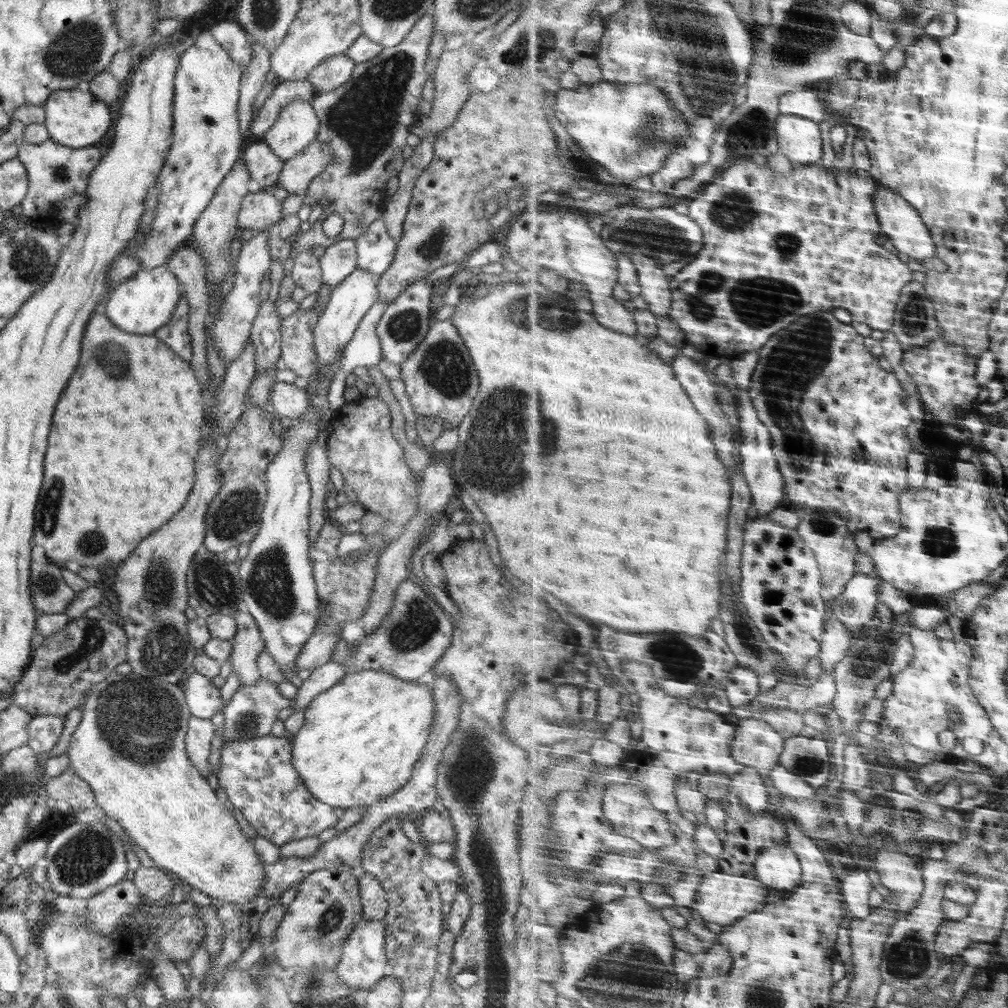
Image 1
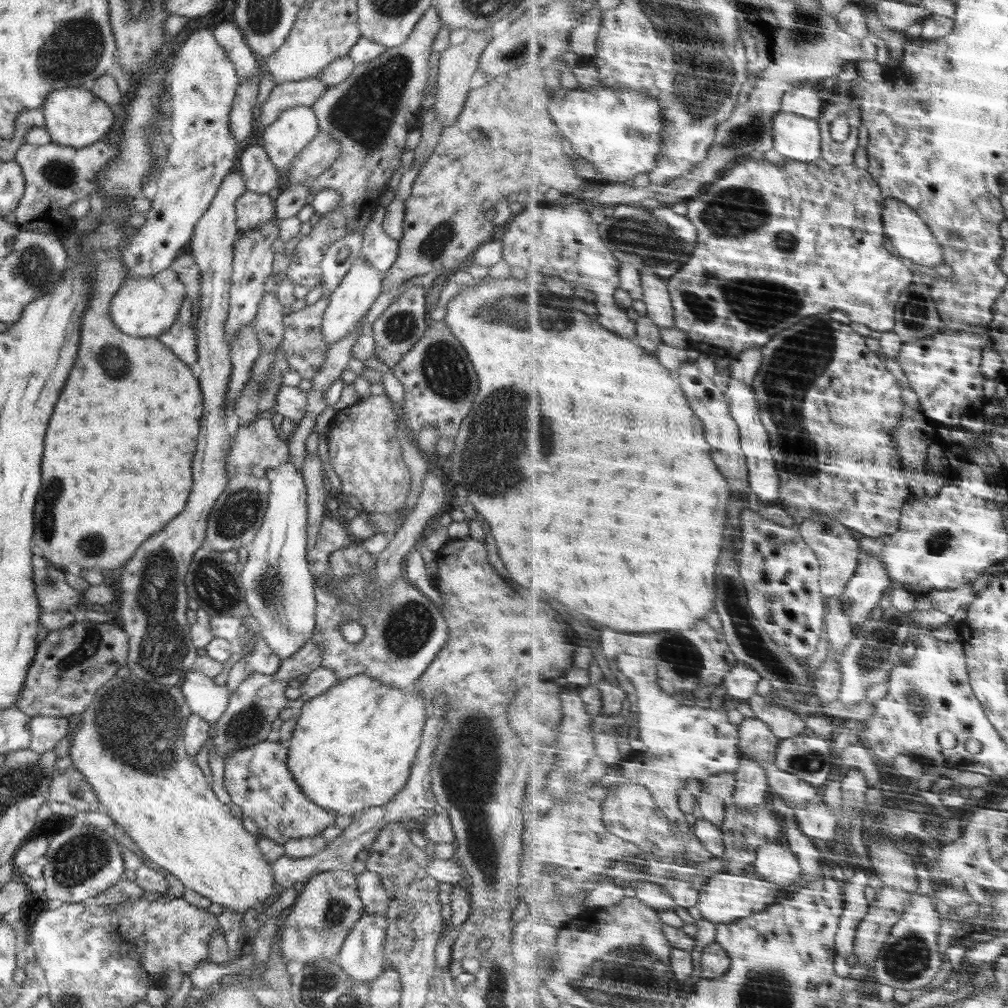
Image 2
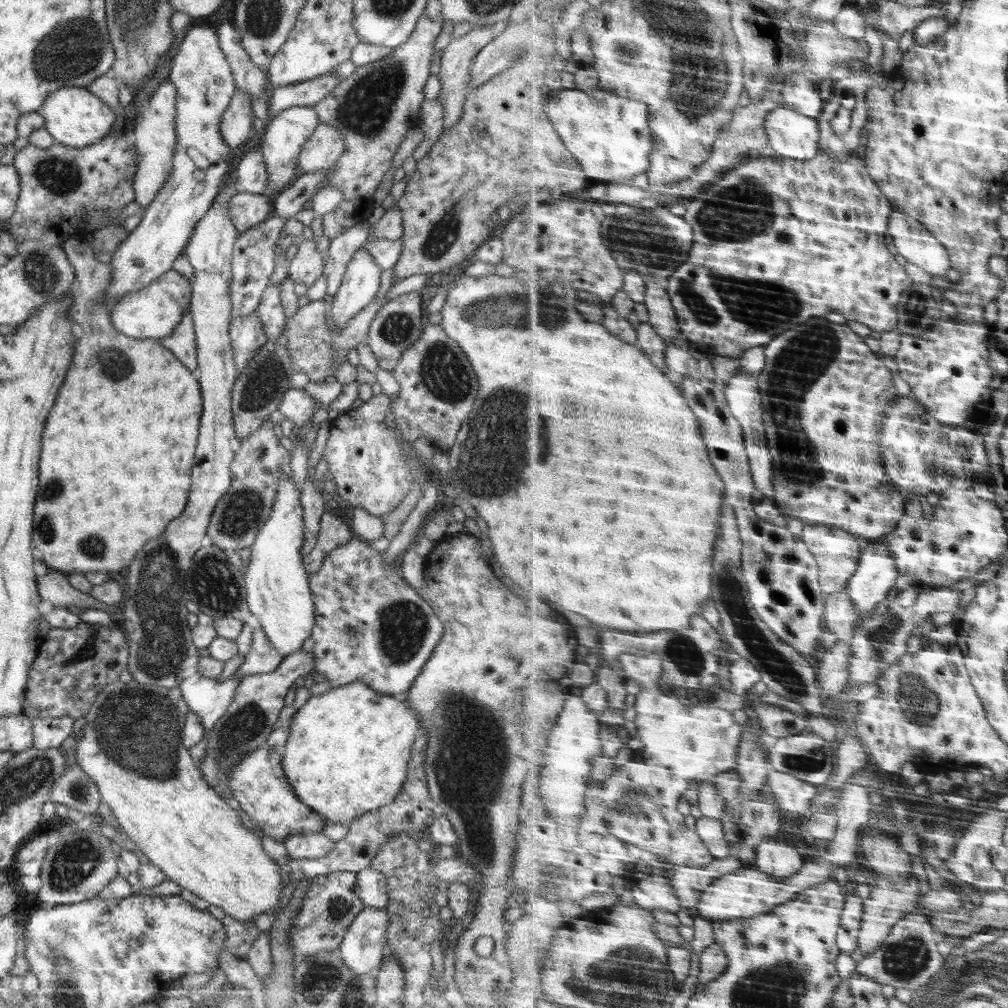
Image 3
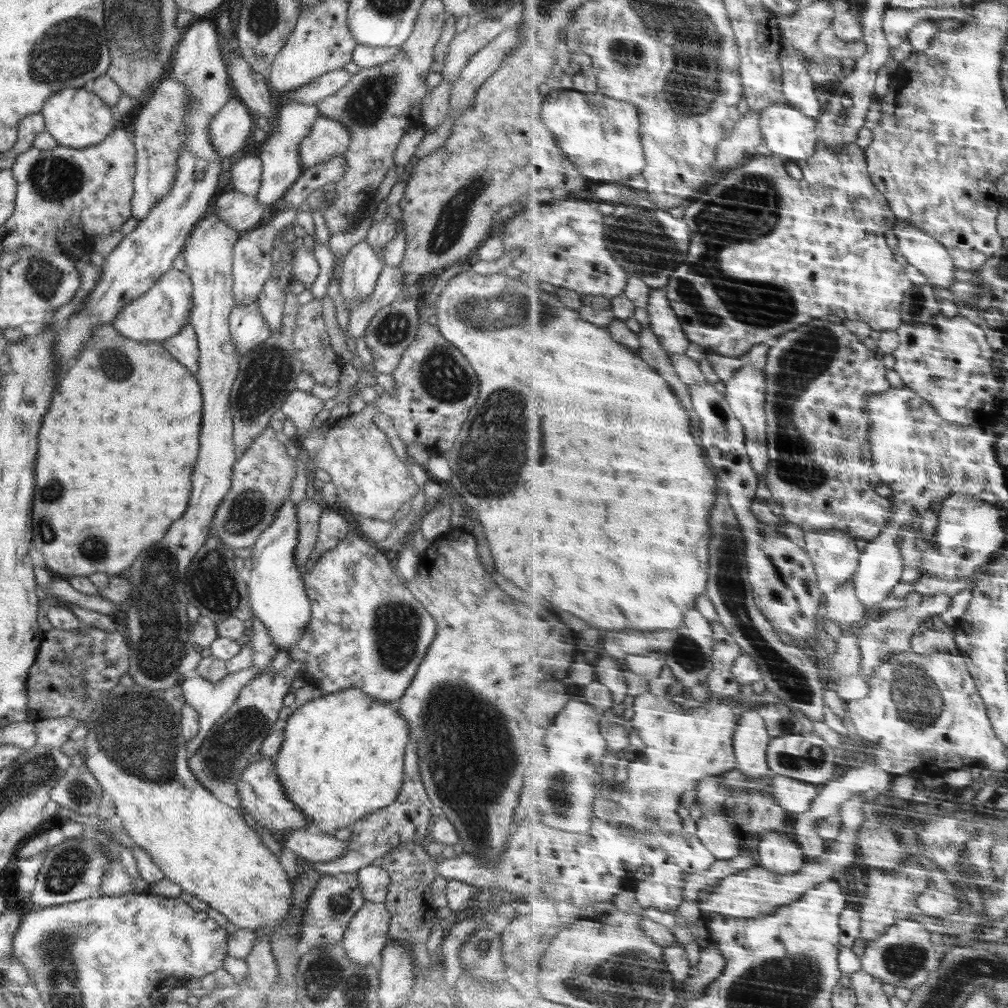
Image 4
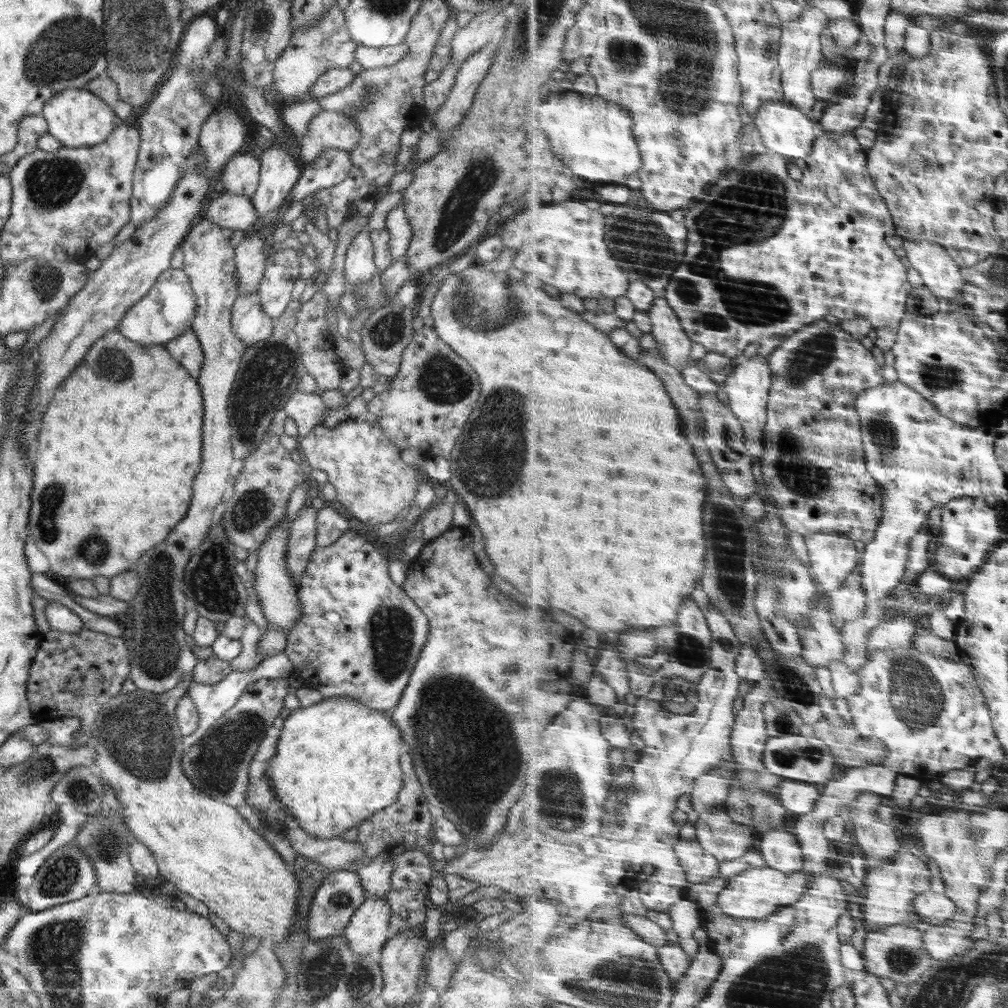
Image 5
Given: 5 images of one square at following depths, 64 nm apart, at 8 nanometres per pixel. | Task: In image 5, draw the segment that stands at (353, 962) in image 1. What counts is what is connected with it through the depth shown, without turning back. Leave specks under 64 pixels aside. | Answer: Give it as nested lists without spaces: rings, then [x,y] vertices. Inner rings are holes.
[[[385,896],[368,897],[354,911],[343,935],[355,955],[372,957],[379,964],[383,944],[388,940],[390,915]]]

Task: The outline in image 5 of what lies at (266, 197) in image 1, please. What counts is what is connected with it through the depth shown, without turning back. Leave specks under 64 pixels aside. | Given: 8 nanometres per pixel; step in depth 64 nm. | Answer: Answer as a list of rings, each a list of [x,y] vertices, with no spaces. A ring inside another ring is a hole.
[[[222,192],[209,199],[209,206],[202,217],[213,223],[215,227],[232,229],[235,231],[252,231],[258,227],[257,214],[248,196]]]

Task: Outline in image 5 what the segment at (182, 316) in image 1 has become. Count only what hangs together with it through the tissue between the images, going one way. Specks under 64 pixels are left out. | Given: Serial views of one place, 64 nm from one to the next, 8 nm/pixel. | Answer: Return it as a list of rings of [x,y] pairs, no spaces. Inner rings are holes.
[[[189,328],[180,336],[169,340],[164,348],[186,369],[190,376],[195,379],[199,377],[204,355],[198,338],[194,331]]]

